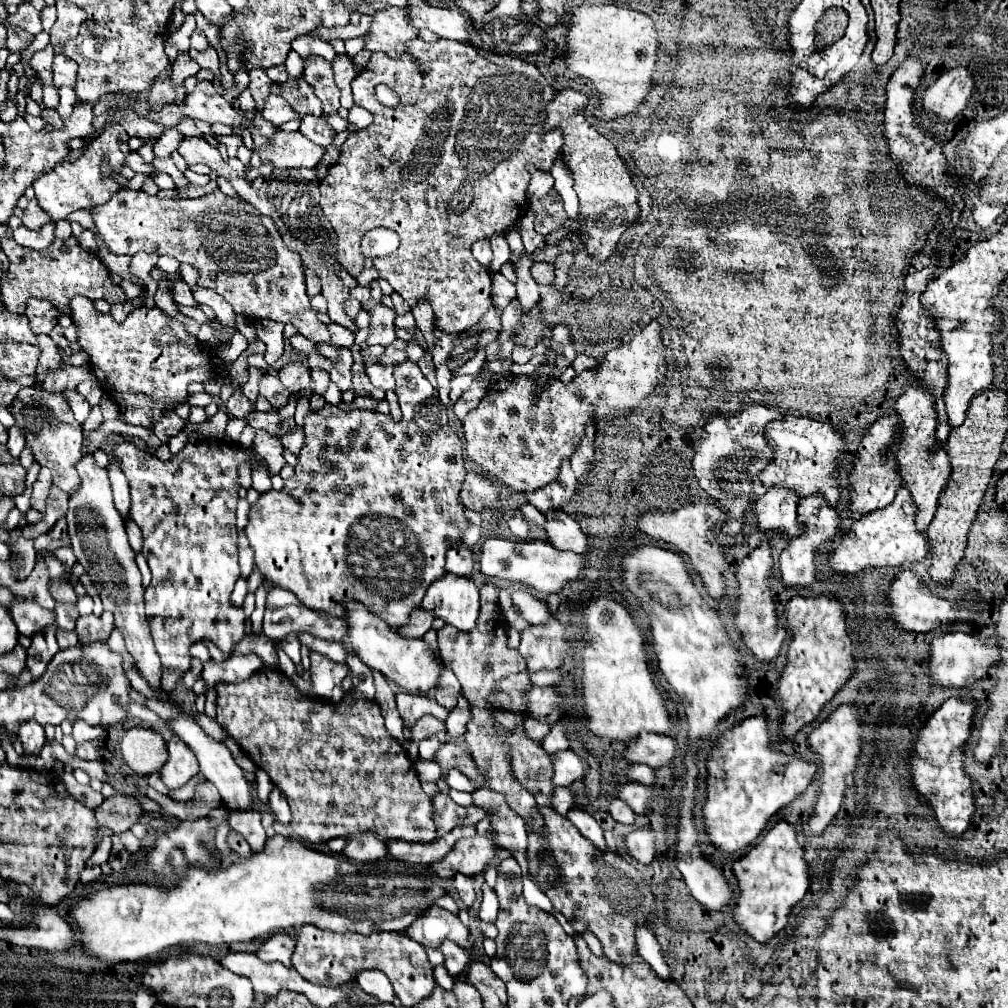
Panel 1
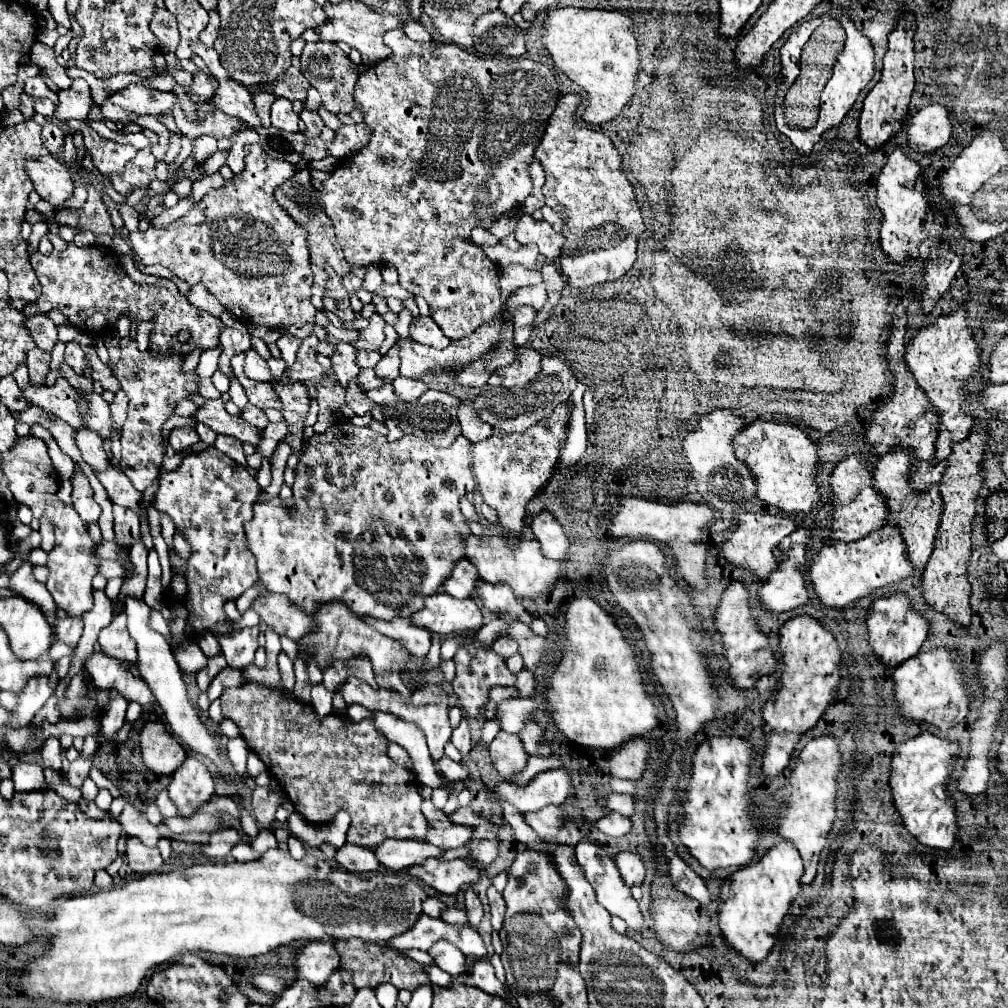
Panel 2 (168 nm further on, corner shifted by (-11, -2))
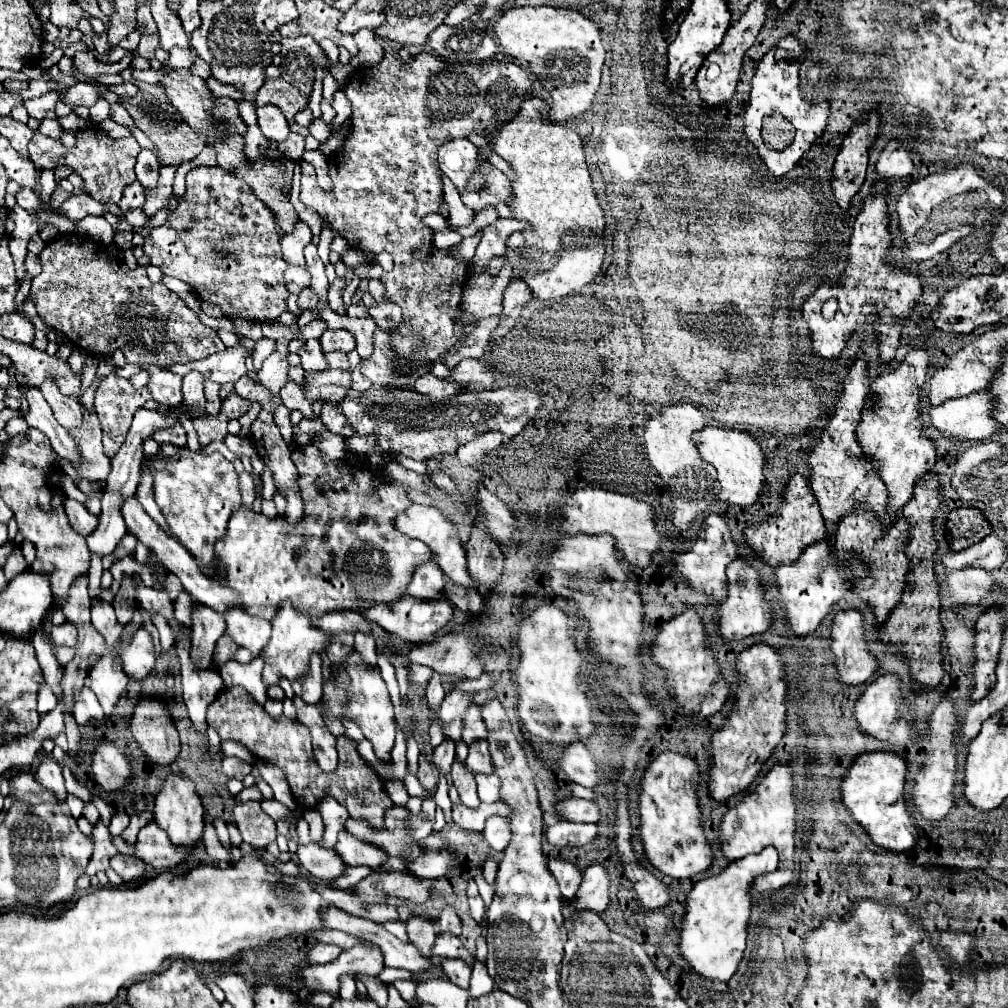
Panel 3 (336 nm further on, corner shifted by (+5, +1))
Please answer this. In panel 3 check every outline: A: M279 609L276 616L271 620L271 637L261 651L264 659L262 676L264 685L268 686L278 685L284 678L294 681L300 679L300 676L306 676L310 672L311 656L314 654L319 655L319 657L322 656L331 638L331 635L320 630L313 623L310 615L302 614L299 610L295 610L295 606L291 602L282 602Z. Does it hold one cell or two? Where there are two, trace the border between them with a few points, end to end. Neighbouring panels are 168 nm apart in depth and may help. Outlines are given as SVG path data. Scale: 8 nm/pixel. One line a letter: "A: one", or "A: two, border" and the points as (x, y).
A: one

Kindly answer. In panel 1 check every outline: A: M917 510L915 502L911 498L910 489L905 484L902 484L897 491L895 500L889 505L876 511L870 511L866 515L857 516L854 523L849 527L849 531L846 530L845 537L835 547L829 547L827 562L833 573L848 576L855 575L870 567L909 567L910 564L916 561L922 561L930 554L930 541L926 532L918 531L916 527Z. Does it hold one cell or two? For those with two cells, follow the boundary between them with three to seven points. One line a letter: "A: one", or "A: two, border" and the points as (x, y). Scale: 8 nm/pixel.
A: one

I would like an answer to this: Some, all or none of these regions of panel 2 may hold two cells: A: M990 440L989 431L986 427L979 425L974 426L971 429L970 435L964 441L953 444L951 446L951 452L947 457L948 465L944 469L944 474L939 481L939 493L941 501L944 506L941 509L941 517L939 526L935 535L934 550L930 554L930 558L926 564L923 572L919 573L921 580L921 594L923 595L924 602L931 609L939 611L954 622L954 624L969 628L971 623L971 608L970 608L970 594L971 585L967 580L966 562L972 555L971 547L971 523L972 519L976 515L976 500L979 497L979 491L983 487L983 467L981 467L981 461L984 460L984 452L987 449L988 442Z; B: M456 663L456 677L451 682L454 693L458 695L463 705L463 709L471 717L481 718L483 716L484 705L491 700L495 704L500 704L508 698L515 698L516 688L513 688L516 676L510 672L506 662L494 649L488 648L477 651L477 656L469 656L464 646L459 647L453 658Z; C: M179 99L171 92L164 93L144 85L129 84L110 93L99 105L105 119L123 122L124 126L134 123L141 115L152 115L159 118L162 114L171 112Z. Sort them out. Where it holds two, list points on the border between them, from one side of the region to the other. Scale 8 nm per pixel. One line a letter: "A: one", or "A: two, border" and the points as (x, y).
A: one
B: two, border (512, 686), (496, 685), (489, 692), (489, 699)
C: one

